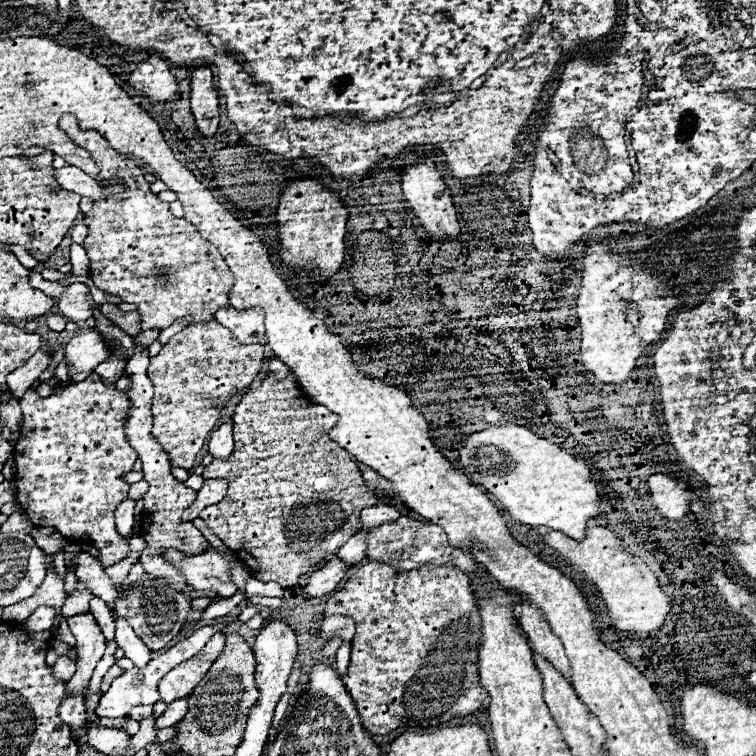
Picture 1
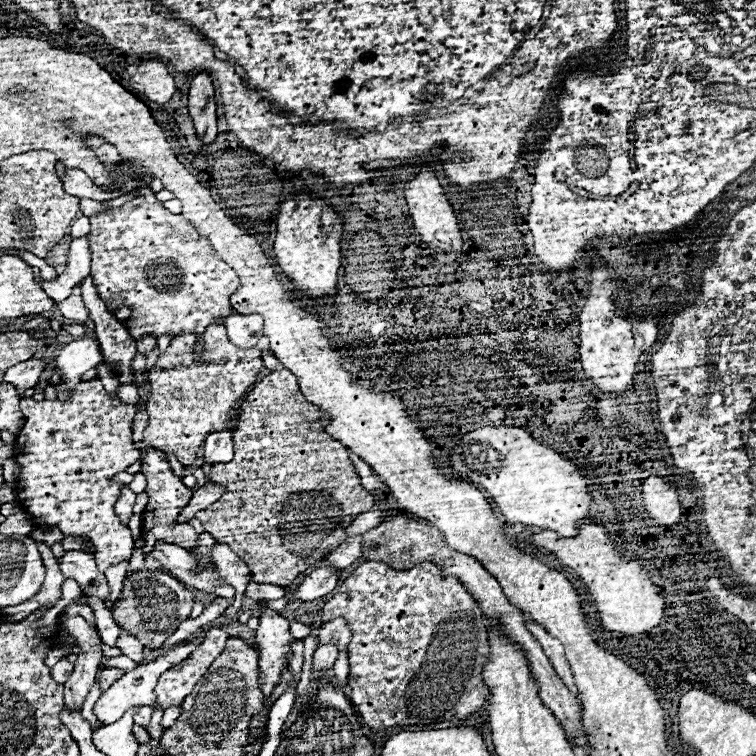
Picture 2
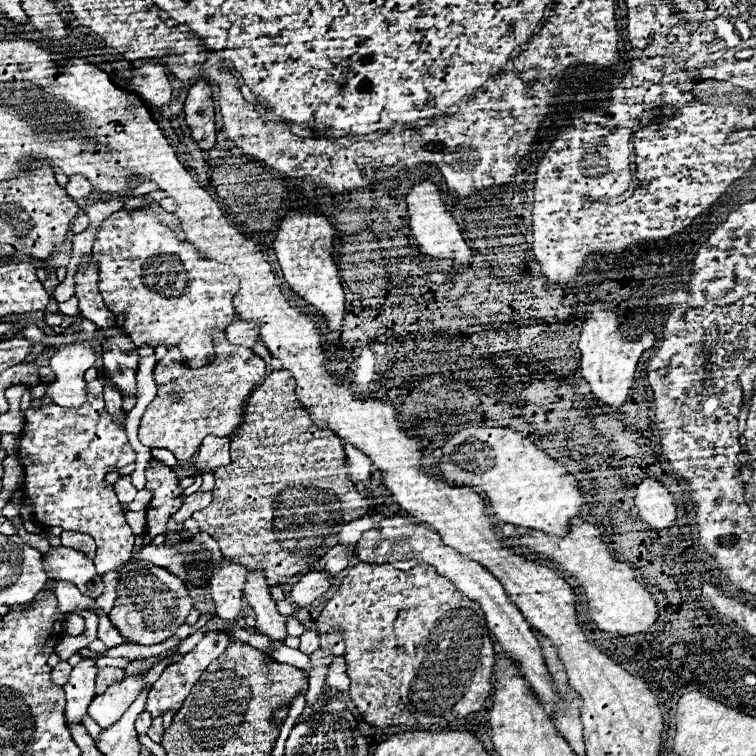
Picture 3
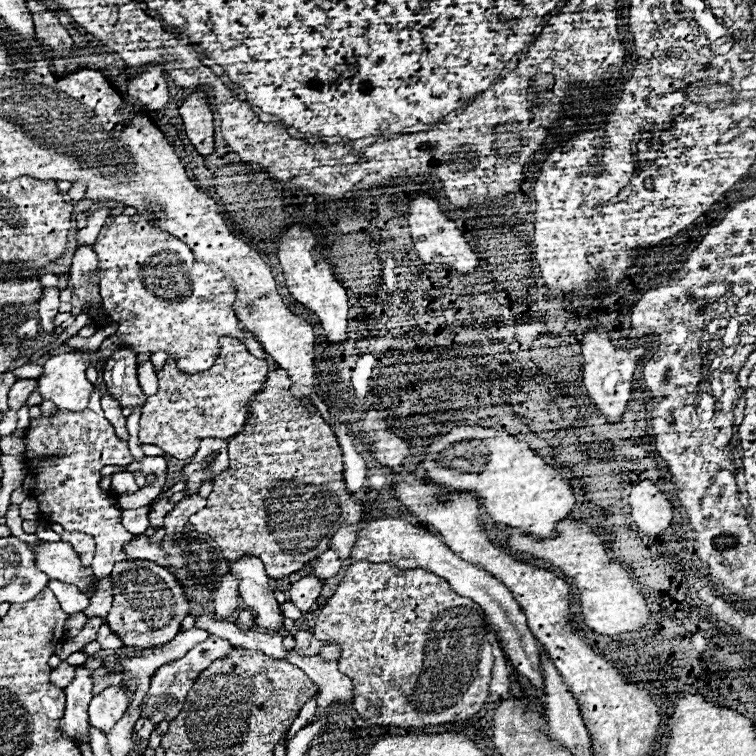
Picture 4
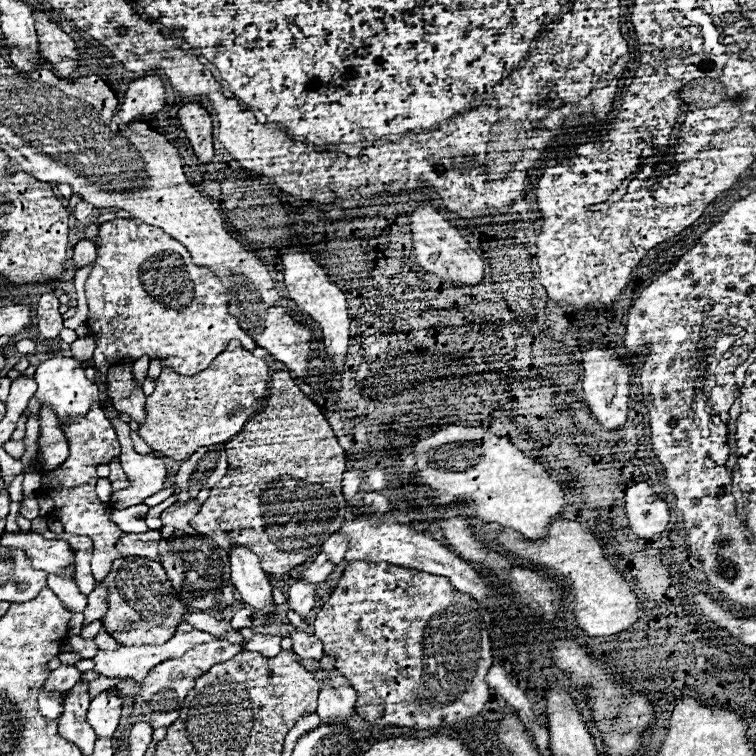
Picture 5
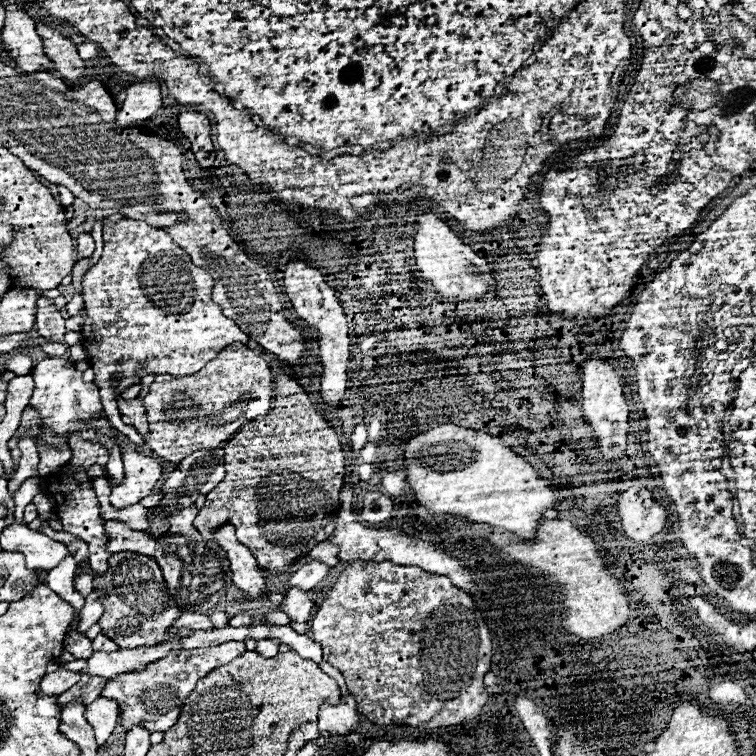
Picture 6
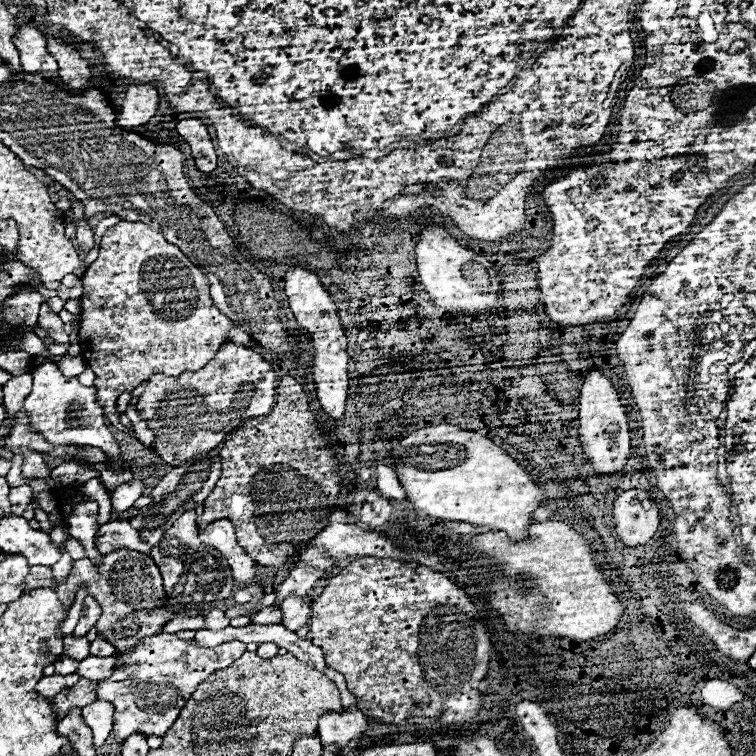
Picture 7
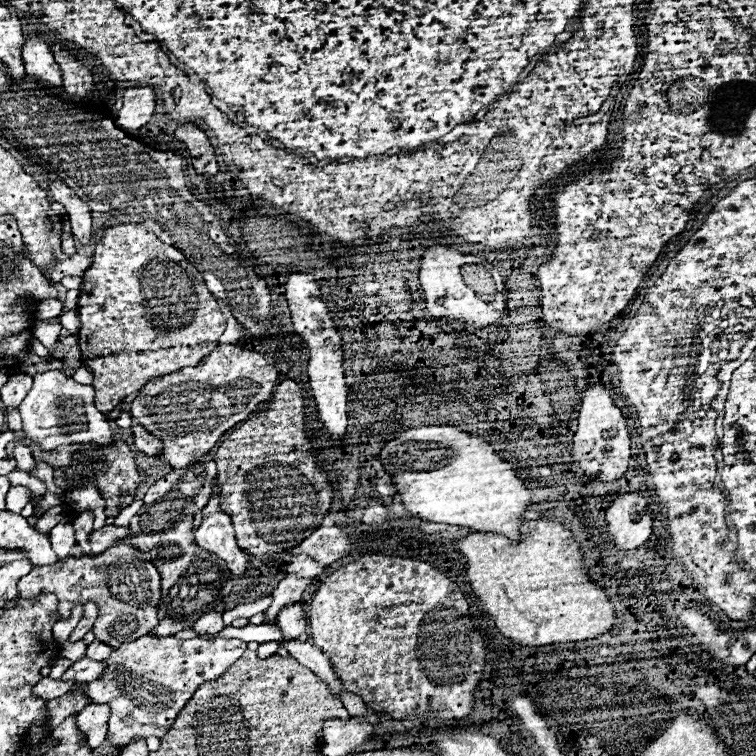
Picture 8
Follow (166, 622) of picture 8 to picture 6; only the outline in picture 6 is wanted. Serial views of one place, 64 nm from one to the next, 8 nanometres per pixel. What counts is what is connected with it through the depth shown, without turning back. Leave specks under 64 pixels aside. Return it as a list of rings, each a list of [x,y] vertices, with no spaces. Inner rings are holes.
[[[184,612],[184,614],[174,622],[174,628],[180,628],[180,626],[192,628],[192,630],[198,630],[198,628],[214,630],[214,624],[212,624],[210,616],[206,616],[206,614],[198,614],[198,612]]]

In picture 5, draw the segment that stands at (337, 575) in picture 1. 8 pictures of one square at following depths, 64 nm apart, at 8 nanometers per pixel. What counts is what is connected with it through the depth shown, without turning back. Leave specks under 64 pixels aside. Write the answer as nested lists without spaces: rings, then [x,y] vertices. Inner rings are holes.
[[[300,580],[290,586],[286,602],[292,606],[294,612],[298,612],[302,618],[306,618],[308,612],[314,608],[314,602],[316,602],[314,598],[316,598],[316,584]]]

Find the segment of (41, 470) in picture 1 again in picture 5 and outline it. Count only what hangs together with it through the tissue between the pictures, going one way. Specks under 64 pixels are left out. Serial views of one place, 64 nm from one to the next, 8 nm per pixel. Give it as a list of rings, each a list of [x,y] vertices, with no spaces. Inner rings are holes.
[[[92,404],[88,414],[74,416],[68,424],[60,424],[60,430],[66,436],[70,456],[58,468],[42,474],[40,492],[54,500],[52,516],[64,524],[66,532],[92,538],[92,576],[96,578],[96,582],[102,582],[112,570],[112,562],[118,560],[118,556],[122,558],[122,554],[116,550],[116,544],[124,532],[110,520],[108,506],[104,506],[104,502],[96,496],[96,466],[110,464],[114,458],[120,458],[120,442],[116,440],[114,428],[110,420],[106,420],[100,404]]]

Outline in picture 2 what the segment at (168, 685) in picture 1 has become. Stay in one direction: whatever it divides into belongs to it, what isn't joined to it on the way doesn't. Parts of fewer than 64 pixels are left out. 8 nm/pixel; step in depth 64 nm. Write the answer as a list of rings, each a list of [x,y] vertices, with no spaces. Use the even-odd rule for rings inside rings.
[[[210,628],[206,640],[190,658],[186,658],[182,664],[176,664],[160,676],[158,686],[154,690],[158,694],[158,704],[162,708],[182,704],[184,698],[196,686],[196,682],[206,674],[214,658],[222,654],[226,640],[228,634],[222,628]]]

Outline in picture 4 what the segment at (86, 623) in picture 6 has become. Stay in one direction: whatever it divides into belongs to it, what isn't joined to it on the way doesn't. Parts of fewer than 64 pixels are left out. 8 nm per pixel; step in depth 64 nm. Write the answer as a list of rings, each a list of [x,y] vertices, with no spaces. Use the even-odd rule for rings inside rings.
[[[106,576],[106,578],[102,578],[102,580],[98,582],[98,590],[96,590],[96,594],[92,596],[90,606],[84,610],[84,614],[86,614],[88,618],[92,618],[92,616],[104,618],[104,616],[110,612],[110,608],[112,608],[112,578]]]

